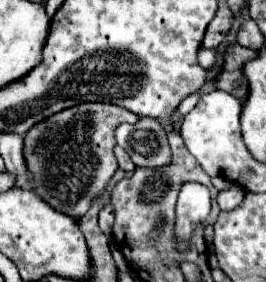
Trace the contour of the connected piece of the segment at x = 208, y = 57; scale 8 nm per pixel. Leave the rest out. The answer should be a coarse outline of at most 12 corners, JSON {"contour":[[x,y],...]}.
{"contour":[[201,49],[199,65],[211,69],[215,65],[217,49]]}

